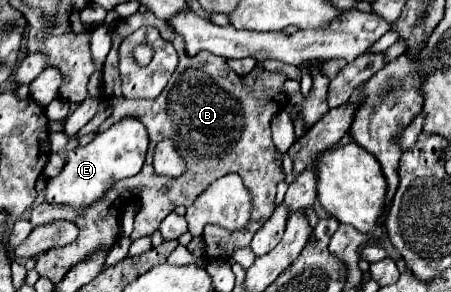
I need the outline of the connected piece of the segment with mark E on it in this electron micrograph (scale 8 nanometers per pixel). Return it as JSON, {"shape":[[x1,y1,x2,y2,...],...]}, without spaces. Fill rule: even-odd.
{"shape":[[136,118,120,120,106,132,98,132,90,144,78,146,68,154,62,172,56,178,48,180,46,202,66,204,74,208,78,214,84,212,94,202,102,200,114,182,136,176,142,170,146,150,148,150,148,134,144,124,140,124]]}

